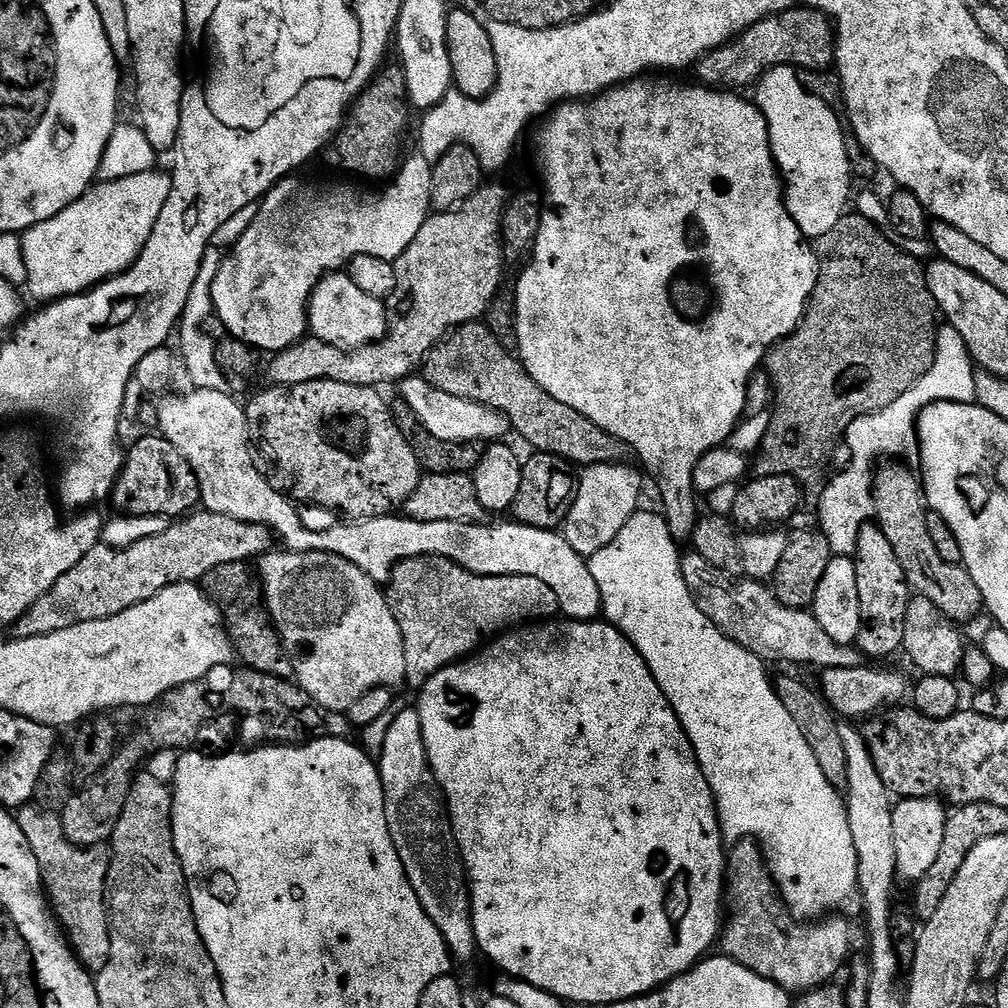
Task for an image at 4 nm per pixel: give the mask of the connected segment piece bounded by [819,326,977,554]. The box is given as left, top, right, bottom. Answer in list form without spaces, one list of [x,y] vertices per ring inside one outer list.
[[[951,326],[941,327],[936,334],[936,357],[930,370],[926,370],[926,374],[922,374],[922,378],[918,378],[918,382],[914,382],[906,394],[885,404],[877,412],[871,412],[869,416],[860,416],[850,424],[844,435],[844,443],[850,450],[850,462],[833,478],[832,485],[825,490],[820,500],[819,527],[830,542],[833,553],[855,553],[860,527],[875,513],[872,481],[876,461],[883,458],[908,458],[904,456],[919,457],[918,421],[924,408],[938,402],[970,404],[975,401],[977,373],[972,372],[972,368],[974,364],[964,339]]]

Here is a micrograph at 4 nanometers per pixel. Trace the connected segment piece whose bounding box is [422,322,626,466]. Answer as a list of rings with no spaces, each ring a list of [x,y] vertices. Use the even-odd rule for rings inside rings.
[[[473,322],[453,331],[447,337],[443,347],[428,353],[422,365],[422,375],[430,382],[430,386],[434,386],[438,390],[446,390],[446,394],[454,394],[454,398],[473,400],[486,405],[487,408],[503,412],[508,417],[511,431],[517,432],[522,439],[529,440],[536,452],[549,452],[560,456],[572,466],[577,466],[576,464],[580,464],[579,466],[607,464],[625,459],[626,445],[623,442],[614,438],[609,432],[603,432],[594,422],[590,422],[590,418],[586,418],[582,414],[578,414],[578,410],[566,406],[566,402],[558,402],[558,398],[546,394],[546,390],[542,390],[542,386],[538,386],[528,376],[528,371],[519,359],[505,348],[483,323]]]

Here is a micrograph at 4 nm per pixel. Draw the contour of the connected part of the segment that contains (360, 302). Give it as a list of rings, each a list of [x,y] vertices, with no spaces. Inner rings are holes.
[[[343,271],[333,272],[316,283],[312,299],[308,302],[308,327],[315,339],[335,348],[363,348],[366,344],[383,340],[388,334],[385,301],[362,294],[362,290],[358,290]]]

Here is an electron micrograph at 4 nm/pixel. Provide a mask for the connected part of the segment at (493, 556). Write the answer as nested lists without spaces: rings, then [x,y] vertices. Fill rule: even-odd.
[[[197,387],[196,392],[188,392],[185,396],[169,395],[169,400],[159,401],[160,425],[159,435],[170,441],[186,458],[186,462],[194,470],[200,483],[200,499],[203,507],[209,512],[226,514],[235,520],[264,524],[277,537],[284,539],[283,547],[293,552],[329,552],[335,556],[346,558],[354,566],[361,568],[371,580],[384,582],[392,575],[393,568],[404,560],[414,556],[441,556],[444,560],[452,560],[458,566],[470,570],[479,576],[529,576],[538,578],[554,590],[560,603],[560,612],[570,620],[594,620],[601,615],[602,605],[600,591],[590,574],[585,557],[578,555],[564,541],[559,531],[547,528],[531,528],[529,524],[488,524],[489,522],[418,522],[409,520],[407,515],[393,514],[379,516],[373,520],[359,522],[340,522],[333,528],[324,528],[315,532],[312,528],[304,528],[300,516],[295,512],[293,501],[284,493],[274,490],[274,486],[254,463],[254,452],[250,447],[250,429],[245,409],[240,408],[227,396],[227,391],[213,387]]]

